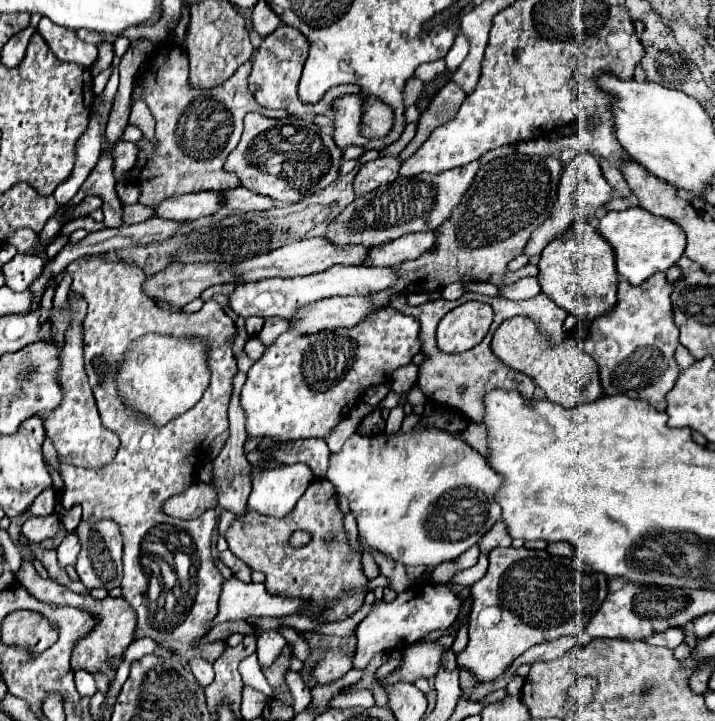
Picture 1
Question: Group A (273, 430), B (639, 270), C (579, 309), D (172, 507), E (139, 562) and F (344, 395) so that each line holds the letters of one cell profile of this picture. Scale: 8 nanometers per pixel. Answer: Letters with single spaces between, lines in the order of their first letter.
A F
B
C
D
E

